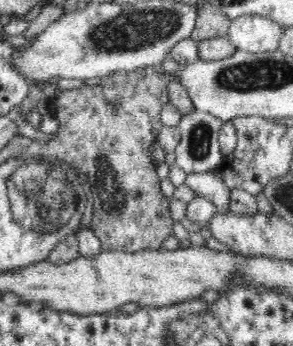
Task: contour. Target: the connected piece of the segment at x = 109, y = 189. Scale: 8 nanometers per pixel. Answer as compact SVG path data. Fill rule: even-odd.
M147 68L143 71L116 71L108 74L106 78L102 77L101 82L95 86L84 86L82 88L74 88L72 90L58 90L51 101L50 107L52 113L60 123L58 132L54 136L54 140L48 142L48 148L42 152L42 159L58 158L60 161L66 161L74 167L78 172L78 180L82 184L85 179L91 184L90 190L94 194L93 198L93 218L91 230L100 239L101 250L110 251L113 249L121 249L135 253L146 249L158 250L162 241L173 235L173 220L169 211L169 199L164 196L160 190L160 184L157 180L156 162L150 154L150 147L157 141L157 134L163 128L161 124L161 110L169 102L169 83L170 77L166 76L164 71L158 68Z

